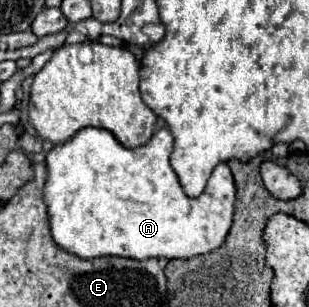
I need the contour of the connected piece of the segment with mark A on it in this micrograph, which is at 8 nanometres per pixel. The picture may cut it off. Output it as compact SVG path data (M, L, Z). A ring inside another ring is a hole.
M95 126L81 128L67 142L53 146L45 156L47 180L43 188L43 200L47 204L53 242L69 254L81 258L123 256L133 260L193 258L219 248L225 242L225 236L233 222L233 174L229 172L227 164L219 164L213 170L203 194L199 198L189 198L185 196L177 174L169 164L171 152L173 136L167 128L157 130L147 144L137 148L123 146L113 132Z

